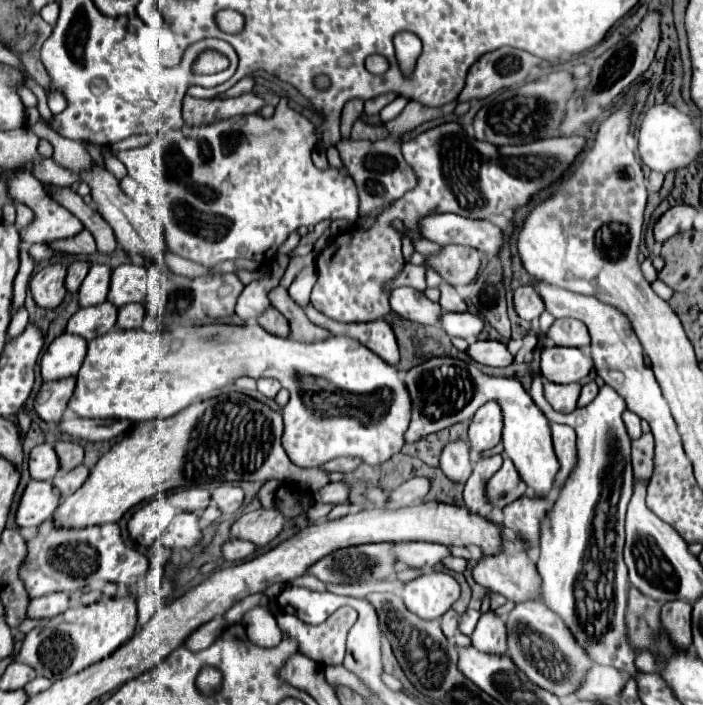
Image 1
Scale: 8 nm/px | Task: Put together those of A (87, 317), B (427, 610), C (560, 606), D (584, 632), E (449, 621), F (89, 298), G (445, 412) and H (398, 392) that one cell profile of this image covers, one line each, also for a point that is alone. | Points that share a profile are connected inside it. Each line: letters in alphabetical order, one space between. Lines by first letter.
A
B
C D
E
F
G
H

